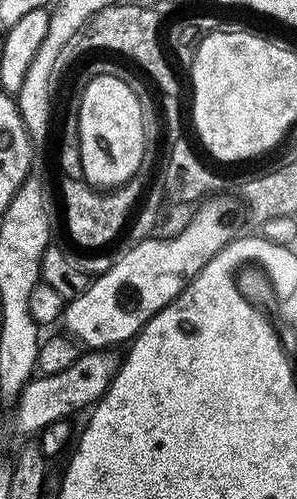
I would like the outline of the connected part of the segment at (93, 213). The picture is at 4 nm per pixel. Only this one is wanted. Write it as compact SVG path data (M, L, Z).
M142 175L134 176L110 190L100 190L84 179L64 179L62 181L63 224L67 227L72 242L79 248L89 248L85 250L103 250L106 249L103 248L106 244L113 243L122 232L124 235L137 205L148 191L149 185L143 179Z

